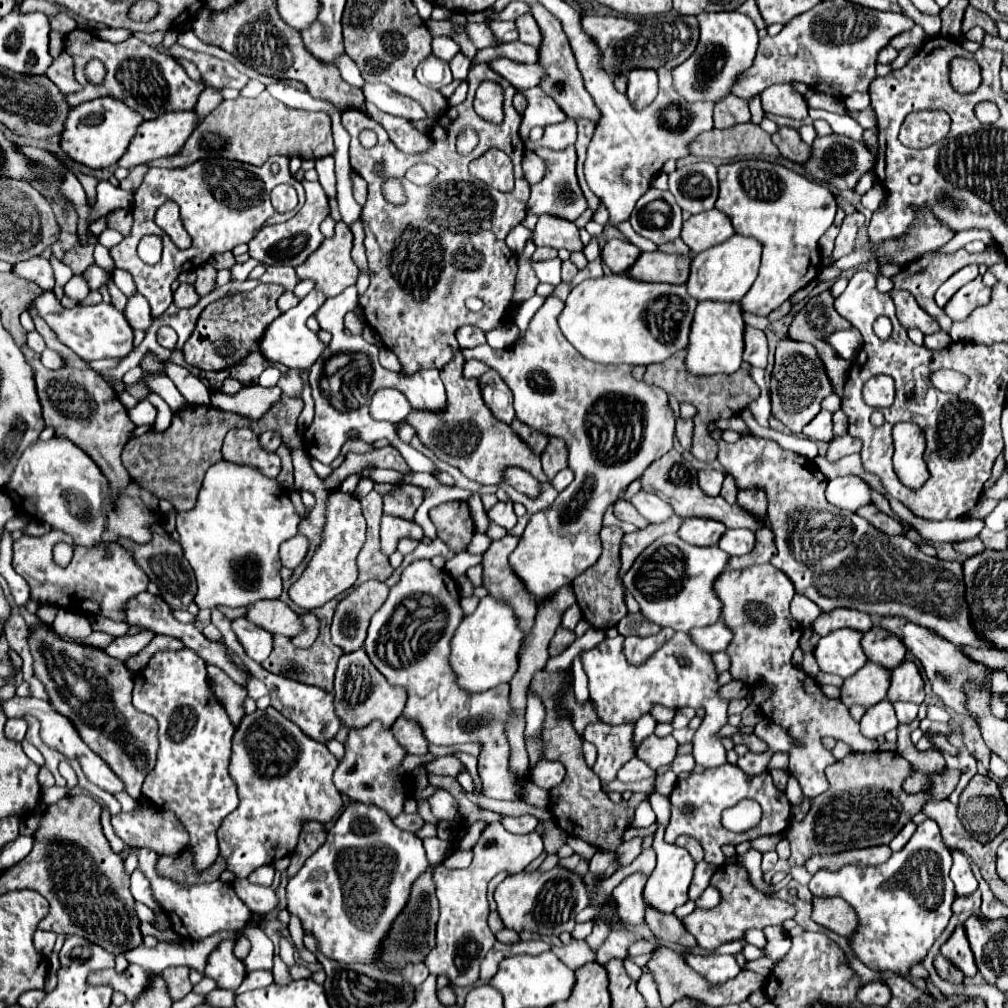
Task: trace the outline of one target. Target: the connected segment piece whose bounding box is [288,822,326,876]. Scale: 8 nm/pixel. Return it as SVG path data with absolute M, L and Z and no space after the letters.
M304 822L298 846L290 856L292 862L290 862L288 874L294 876L302 868L302 864L308 860L308 856L312 856L324 844L324 840L326 840L326 832L322 830L320 822Z

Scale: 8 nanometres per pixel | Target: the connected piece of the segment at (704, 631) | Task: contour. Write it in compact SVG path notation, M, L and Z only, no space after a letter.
M722 620L712 626L690 630L690 638L694 638L694 642L698 642L698 646L702 646L702 650L710 650L710 654L726 650L732 636L734 636L732 630L726 624L722 624Z

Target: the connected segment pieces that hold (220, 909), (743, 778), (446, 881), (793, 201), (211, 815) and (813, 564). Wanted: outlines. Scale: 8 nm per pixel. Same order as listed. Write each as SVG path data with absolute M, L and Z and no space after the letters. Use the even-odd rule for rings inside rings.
M140 848L138 852L138 868L144 872L144 876L150 880L152 884L152 892L154 898L162 904L164 912L170 916L172 920L172 928L174 932L178 932L182 938L190 938L190 940L202 940L208 938L220 930L240 930L244 928L250 918L252 912L250 908L238 898L238 894L234 892L232 884L226 882L210 882L210 884L194 884L194 886L184 886L178 884L172 878L164 878L156 872L156 862L158 862L158 854L150 848Z
M734 764L708 768L702 774L692 774L688 780L680 780L674 792L670 794L670 800L672 800L672 818L666 828L664 840L672 844L682 834L696 838L704 848L704 860L714 866L722 866L722 850L720 850L722 844L740 844L766 834L782 834L790 826L790 802L784 792L778 792L778 788L772 782L772 776L768 772L748 776ZM744 798L756 800L762 806L764 816L756 828L744 834L734 834L720 824L720 814L726 808L736 806Z
M500 822L486 824L484 832L480 834L478 842L474 844L474 858L466 870L450 872L444 866L434 870L436 894L440 900L440 920L436 930L436 948L426 956L426 966L432 974L446 974L454 986L468 986L478 980L480 972L480 958L484 958L496 938L488 928L488 900L486 900L486 886L498 872L522 872L532 860L536 860L544 846L542 838L532 834L510 834Z
M742 160L734 164L722 164L718 166L718 180L720 180L720 194L716 200L716 208L728 214L728 218L732 218L732 226L738 234L752 236L760 240L764 246L760 274L752 284L752 288L746 292L746 296L740 300L740 304L746 312L768 316L782 302L786 302L796 290L808 286L818 276L820 270L818 240L834 222L836 214L834 194L828 190L828 186L808 180L806 176L796 174L790 168L764 160Z
M184 648L180 652L154 654L154 658L148 662L148 666L144 670L140 670L138 676L134 678L132 702L134 702L136 710L152 714L160 726L158 760L156 760L154 770L146 776L142 794L158 808L172 810L182 820L182 824L190 832L188 850L192 850L196 856L194 866L198 870L204 870L218 856L216 830L220 828L222 820L238 806L236 782L228 774L228 764L230 764L230 754L232 754L232 736L234 736L236 728L232 726L224 706L218 702L216 694L212 692L212 688L208 684L206 662L202 658L198 658L198 654L190 648Z
M714 430L712 434L718 440L718 460L726 468L726 472L736 478L736 486L738 488L762 486L766 490L770 528L776 534L776 548L778 548L778 554L770 560L770 564L782 570L790 578L796 594L810 598L824 612L830 612L834 608L856 608L870 616L898 614L910 618L910 622L914 624L920 624L940 634L942 638L946 638L956 646L994 648L972 626L970 608L964 598L964 574L960 562L956 560L946 562L940 558L932 558L930 564L930 556L926 556L910 538L886 536L858 514L830 506L830 502L824 498L828 480L812 460L794 454L790 450L784 450L776 442L758 436L746 436L734 444L728 444L720 438L720 430Z

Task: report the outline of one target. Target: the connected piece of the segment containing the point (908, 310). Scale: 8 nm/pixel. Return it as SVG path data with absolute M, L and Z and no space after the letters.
M892 290L890 292L894 304L896 304L896 314L898 320L902 322L904 328L920 328L924 334L932 334L932 332L940 332L938 322L926 314L914 300L914 296L906 290Z

